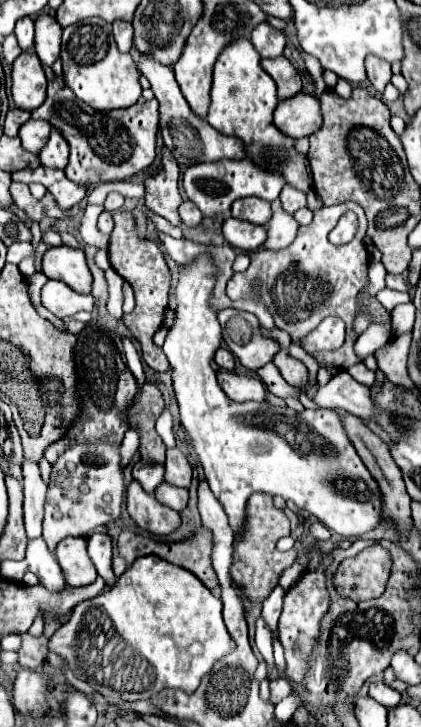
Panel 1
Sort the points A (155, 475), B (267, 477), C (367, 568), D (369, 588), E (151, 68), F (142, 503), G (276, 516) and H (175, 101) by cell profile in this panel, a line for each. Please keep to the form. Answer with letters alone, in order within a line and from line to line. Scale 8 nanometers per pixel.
A
B
C D
E H
F
G

